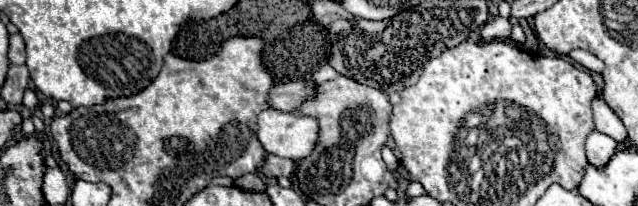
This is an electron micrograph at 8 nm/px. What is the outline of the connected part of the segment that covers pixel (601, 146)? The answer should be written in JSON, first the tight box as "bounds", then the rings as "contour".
{"bounds":[586,129,618,167],"contour":[[[594,129],[588,135],[588,139],[586,139],[586,155],[588,155],[588,161],[594,167],[602,167],[616,153],[616,147],[618,147],[618,143],[612,137],[608,137],[608,135],[604,135],[604,133],[600,133],[600,131]]]}

